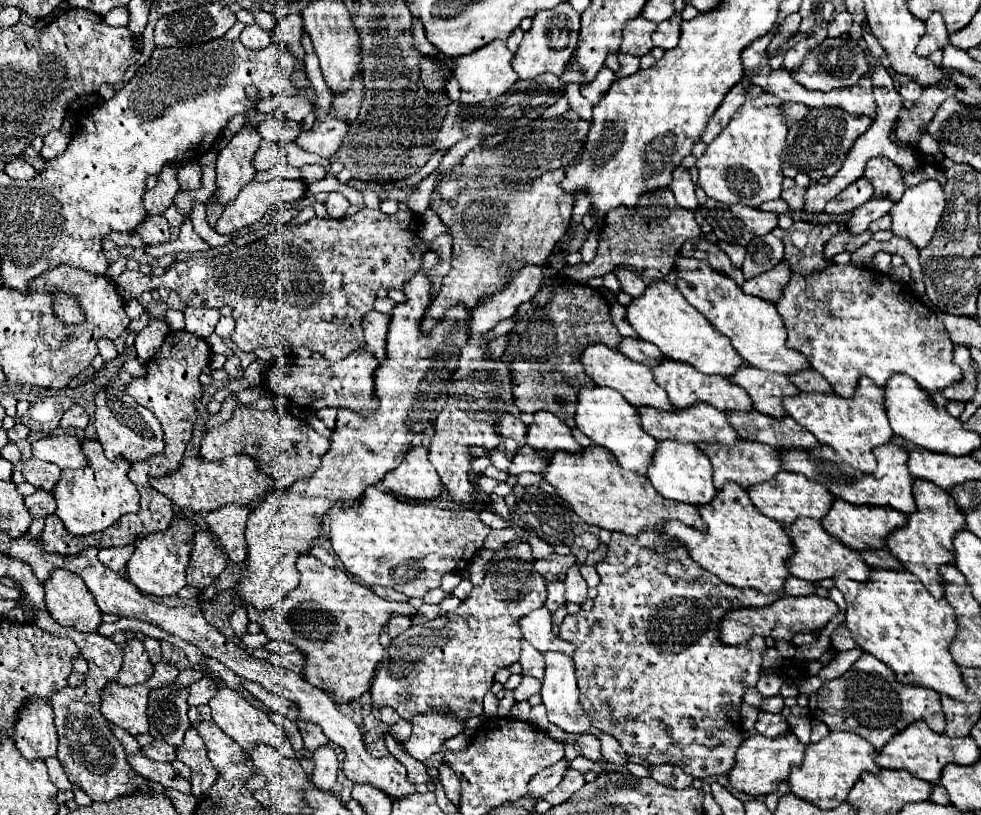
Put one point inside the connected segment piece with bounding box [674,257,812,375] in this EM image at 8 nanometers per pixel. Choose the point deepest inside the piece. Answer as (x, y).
(757, 332)

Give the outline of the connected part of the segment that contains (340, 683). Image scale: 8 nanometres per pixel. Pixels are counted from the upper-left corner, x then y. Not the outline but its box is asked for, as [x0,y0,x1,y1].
[248,555,416,703]

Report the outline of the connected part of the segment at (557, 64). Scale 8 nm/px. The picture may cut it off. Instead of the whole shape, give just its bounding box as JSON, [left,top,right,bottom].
[512,3,580,79]

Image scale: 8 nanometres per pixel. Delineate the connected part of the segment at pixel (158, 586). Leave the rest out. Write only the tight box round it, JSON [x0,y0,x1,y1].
[126,517,194,597]

